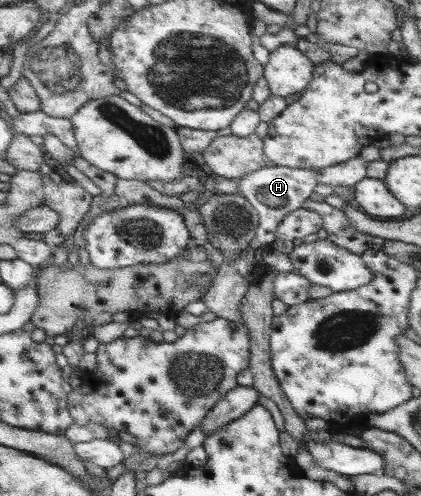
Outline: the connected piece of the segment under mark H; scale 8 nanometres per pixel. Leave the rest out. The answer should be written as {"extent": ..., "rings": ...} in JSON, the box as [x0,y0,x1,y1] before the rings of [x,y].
{"extent":[239,165,321,250],"rings":[[[270,165],[239,179],[240,191],[259,213],[259,226],[254,239],[249,243],[254,250],[270,247],[276,239],[276,230],[280,221],[287,213],[303,207],[310,195],[314,193],[320,174],[321,171],[314,168],[298,169]]]}

